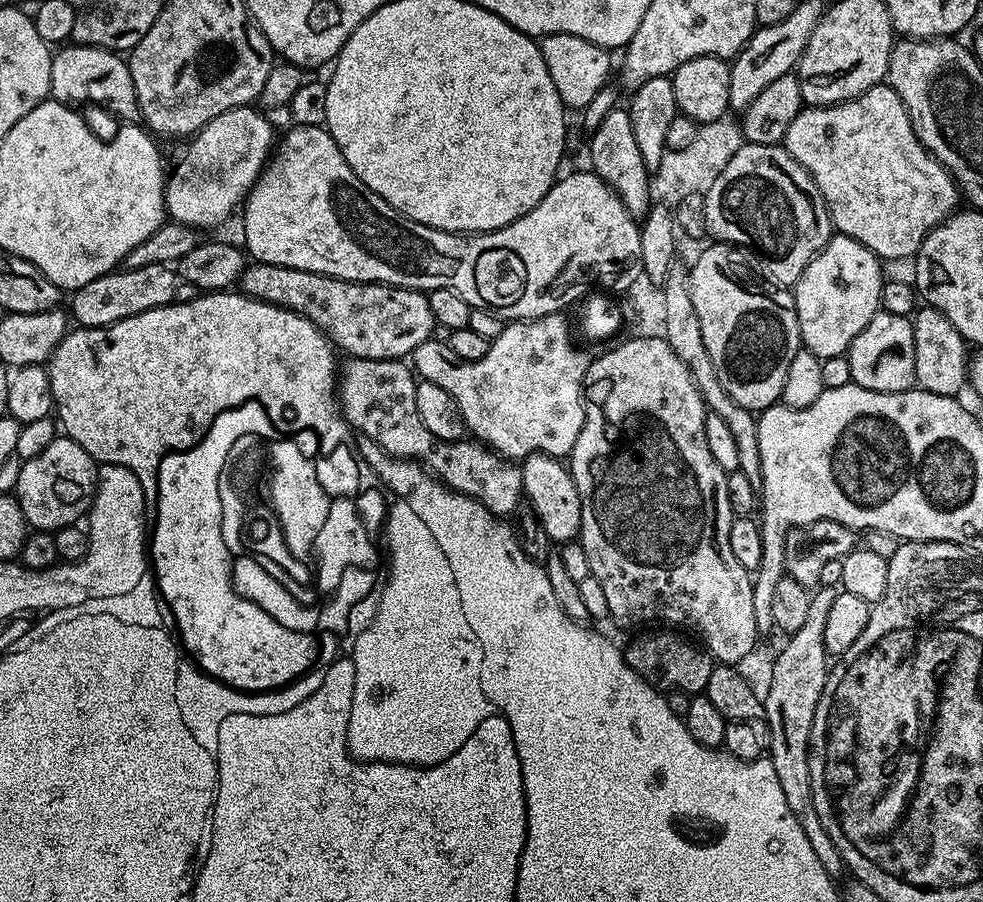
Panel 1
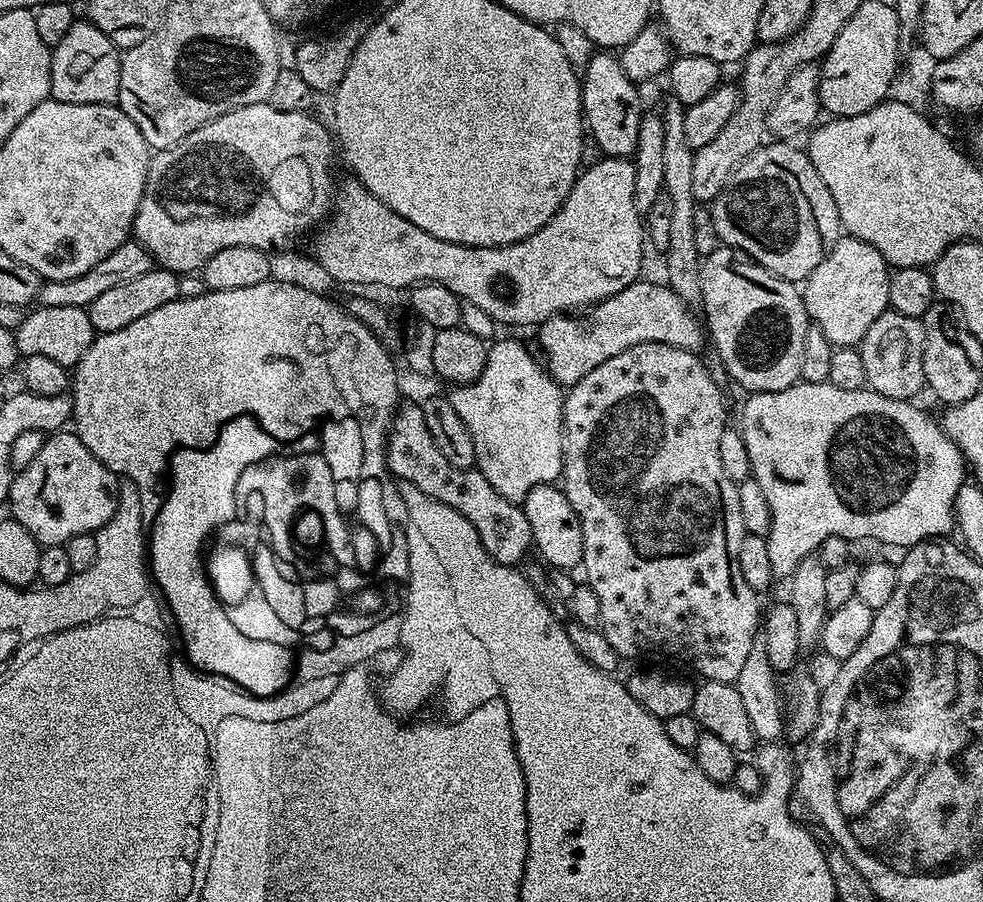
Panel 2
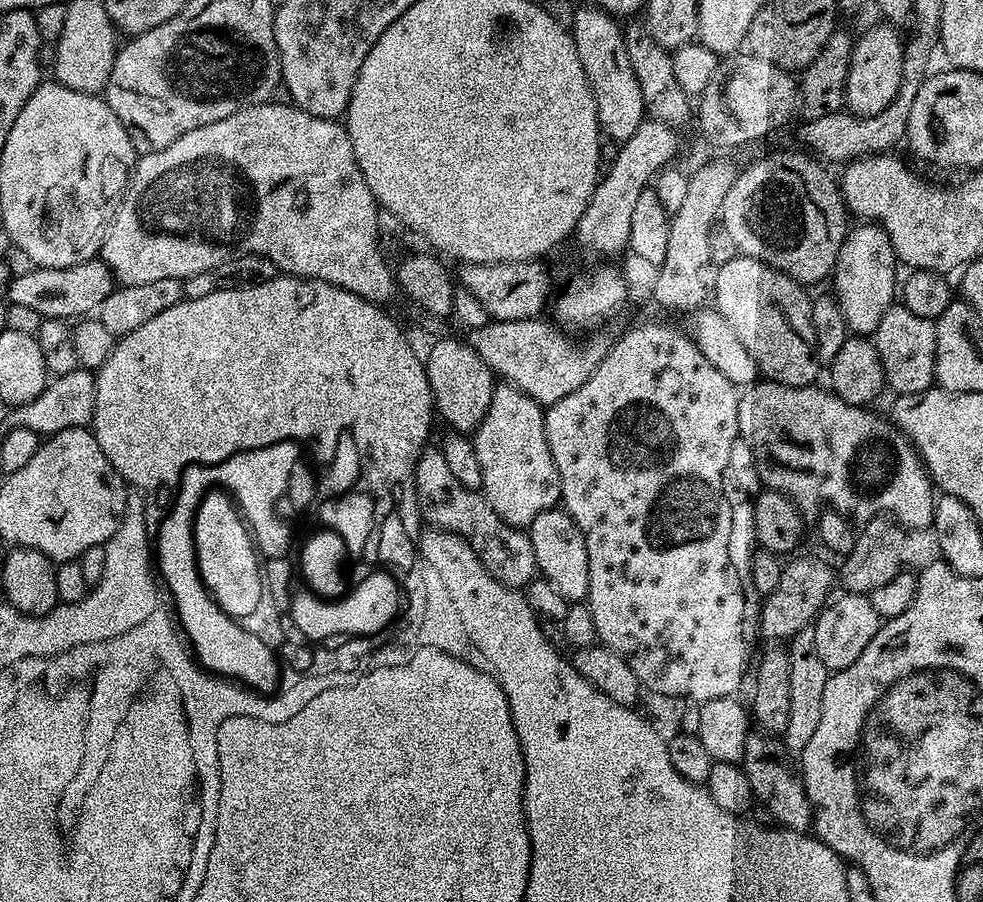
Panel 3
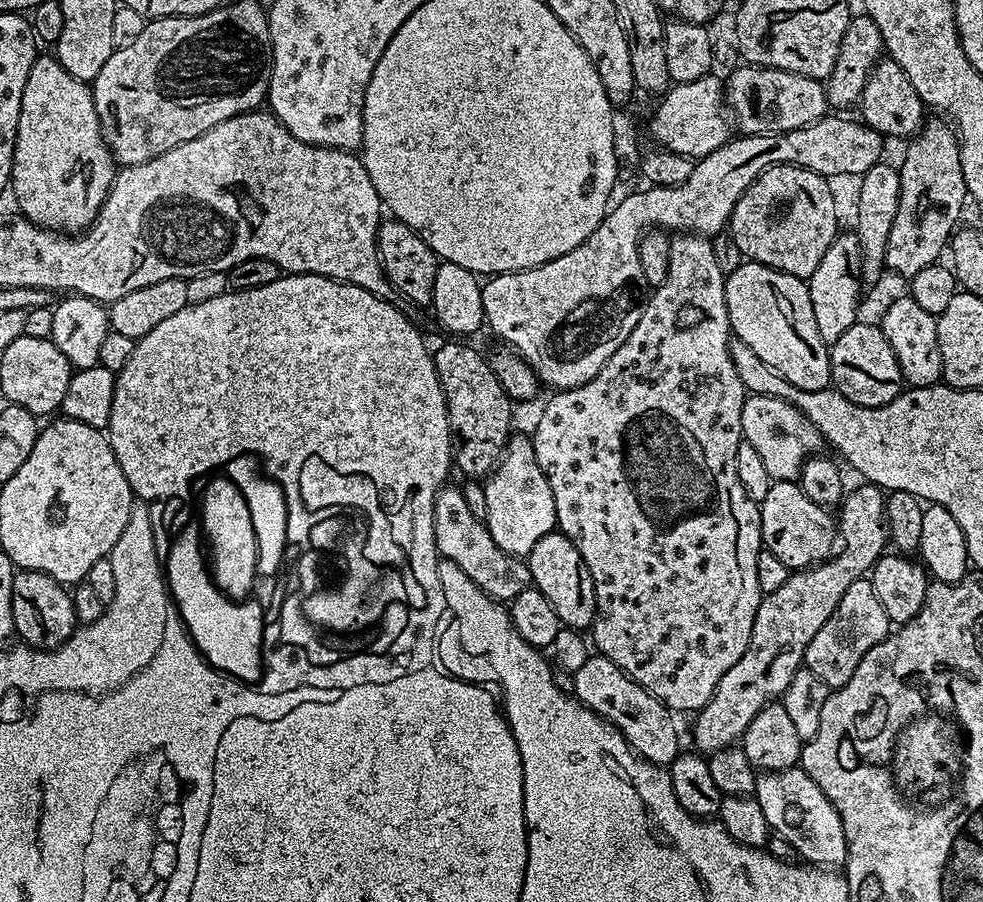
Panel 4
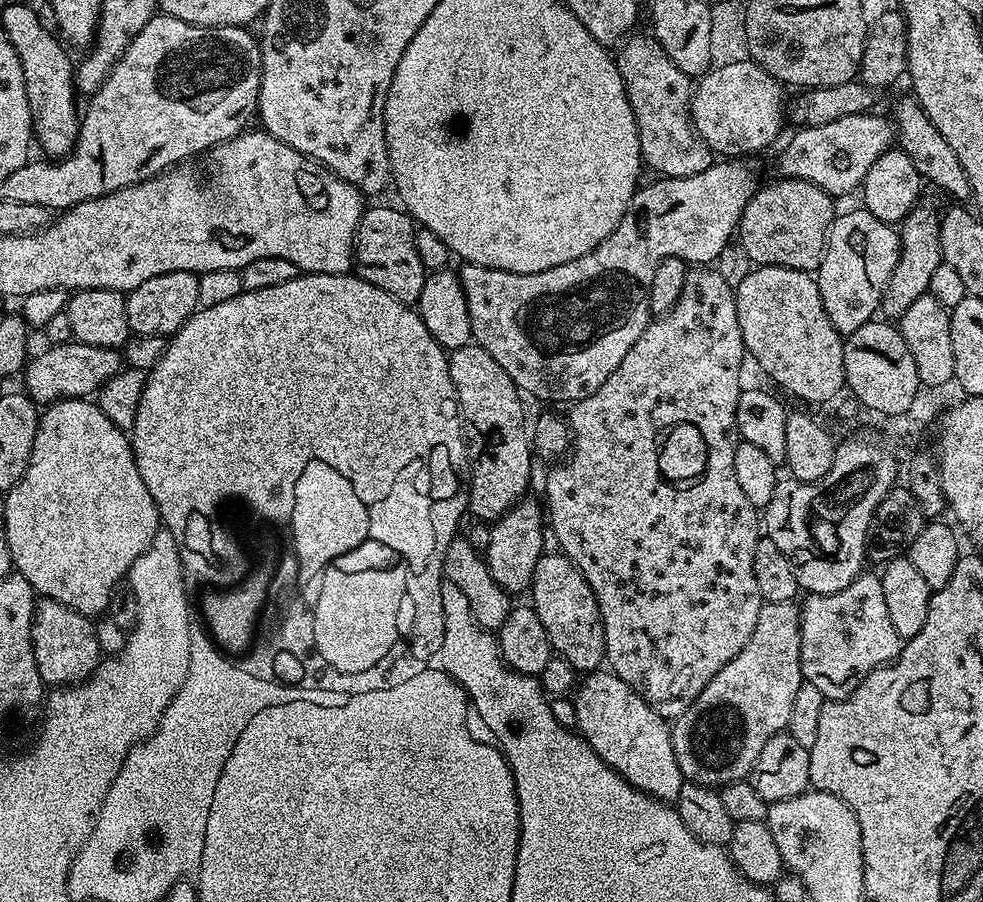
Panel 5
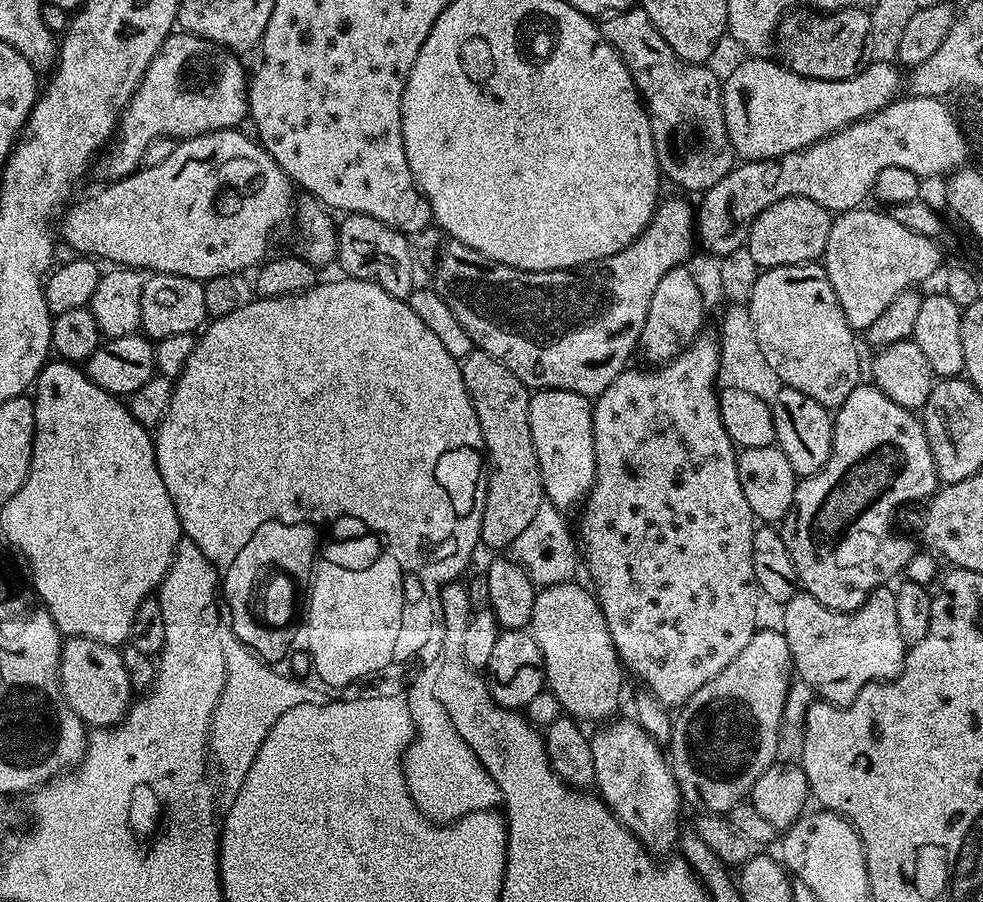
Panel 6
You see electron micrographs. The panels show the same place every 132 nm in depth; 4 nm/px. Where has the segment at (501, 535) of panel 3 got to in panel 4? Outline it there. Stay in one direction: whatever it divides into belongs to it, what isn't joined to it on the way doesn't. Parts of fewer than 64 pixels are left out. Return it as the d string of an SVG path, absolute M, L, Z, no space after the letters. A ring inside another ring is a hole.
M459 487L439 489L434 498L434 538L437 553L443 559L454 562L470 582L474 582L488 596L501 602L511 602L516 595L533 587L532 575L527 563L521 557L506 554L490 538L490 530L483 520L474 518L470 506L466 506L466 498Z

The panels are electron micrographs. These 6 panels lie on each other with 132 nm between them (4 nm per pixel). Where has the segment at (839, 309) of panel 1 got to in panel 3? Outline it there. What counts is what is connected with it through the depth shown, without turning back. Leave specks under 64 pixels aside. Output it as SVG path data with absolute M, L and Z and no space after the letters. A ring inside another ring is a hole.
M860 222L857 225L844 237L836 266L832 269L830 285L832 284L831 291L837 306L842 310L842 318L849 333L872 334L875 333L878 322L882 322L882 314L886 314L886 310L897 299L898 261L886 230L871 222Z

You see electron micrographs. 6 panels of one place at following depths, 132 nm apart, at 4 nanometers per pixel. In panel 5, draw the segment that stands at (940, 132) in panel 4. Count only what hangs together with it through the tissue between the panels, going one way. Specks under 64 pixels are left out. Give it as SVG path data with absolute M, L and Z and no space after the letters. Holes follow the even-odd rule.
M917 203L898 228L900 233L898 266L894 266L894 274L890 274L890 282L886 282L886 290L879 306L879 311L885 312L883 315L892 322L899 321L900 316L906 314L907 308L918 298L928 295L930 277L943 261L943 252L939 246L941 213L935 212L930 205L924 203Z

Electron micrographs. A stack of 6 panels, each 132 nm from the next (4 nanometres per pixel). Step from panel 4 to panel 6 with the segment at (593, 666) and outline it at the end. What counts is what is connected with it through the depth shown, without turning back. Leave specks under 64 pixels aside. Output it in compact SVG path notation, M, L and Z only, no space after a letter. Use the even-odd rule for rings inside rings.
M612 718L607 721L595 733L591 733L592 749L594 750L594 774L596 775L595 791L601 800L607 804L608 809L614 813L621 824L625 824L635 836L644 843L644 847L652 853L653 857L660 858L677 847L681 825L676 823L680 820L680 804L682 797L680 787L676 785L676 776L672 772L669 757L662 749L661 741L656 740L642 728L635 718L620 720Z

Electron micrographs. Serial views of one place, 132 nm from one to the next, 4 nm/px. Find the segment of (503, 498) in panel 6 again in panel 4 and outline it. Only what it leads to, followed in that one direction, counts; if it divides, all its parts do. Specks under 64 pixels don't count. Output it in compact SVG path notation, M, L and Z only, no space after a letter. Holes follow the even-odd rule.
M444 344L435 349L436 377L442 386L442 394L448 407L448 425L453 433L464 441L454 448L454 464L468 478L484 478L495 469L504 455L504 447L513 431L512 408L502 382L486 359L485 353L475 352L468 344Z

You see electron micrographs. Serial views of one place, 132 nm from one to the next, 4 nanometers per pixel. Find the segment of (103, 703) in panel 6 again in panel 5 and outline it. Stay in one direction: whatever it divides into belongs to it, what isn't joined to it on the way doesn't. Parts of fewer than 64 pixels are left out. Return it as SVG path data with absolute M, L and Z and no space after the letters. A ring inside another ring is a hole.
M37 599L32 619L32 645L40 676L48 686L71 686L87 680L100 665L96 626L89 617L62 602Z

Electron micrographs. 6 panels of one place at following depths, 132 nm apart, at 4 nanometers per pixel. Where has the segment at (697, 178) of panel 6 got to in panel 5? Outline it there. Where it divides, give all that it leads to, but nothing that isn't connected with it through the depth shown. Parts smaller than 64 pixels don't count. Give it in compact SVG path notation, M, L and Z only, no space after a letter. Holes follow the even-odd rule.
M629 35L619 45L620 53L617 51L614 59L626 86L626 98L630 98L630 110L634 110L641 161L664 178L702 174L702 170L714 163L714 153L697 134L692 122L693 77L682 74L682 70L670 62L670 54L662 50L655 36L636 35Z

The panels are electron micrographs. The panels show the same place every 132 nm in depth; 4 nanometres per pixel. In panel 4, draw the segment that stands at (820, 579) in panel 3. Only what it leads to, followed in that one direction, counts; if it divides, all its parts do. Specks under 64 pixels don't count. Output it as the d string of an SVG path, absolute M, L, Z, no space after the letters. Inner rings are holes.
M860 482L853 492L851 489L842 501L844 513L838 516L840 545L835 555L810 568L793 571L778 590L761 599L758 614L754 614L754 630L746 654L722 674L722 682L718 682L710 702L695 713L696 725L692 728L695 751L711 754L733 747L743 737L746 726L754 722L754 714L773 698L783 697L786 686L790 686L790 678L794 678L804 663L804 651L810 646L810 638L814 638L814 634L822 630L822 622L834 614L834 606L842 602L842 594L846 594L856 580L865 579L885 555L887 548L884 547L890 544L885 499L885 489L877 484Z

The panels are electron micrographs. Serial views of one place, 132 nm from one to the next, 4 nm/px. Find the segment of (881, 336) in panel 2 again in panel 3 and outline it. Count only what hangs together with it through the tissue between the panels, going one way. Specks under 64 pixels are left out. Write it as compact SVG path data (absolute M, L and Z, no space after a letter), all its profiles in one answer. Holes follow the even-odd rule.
M893 303L886 314L882 314L882 322L878 322L874 343L882 362L884 383L889 389L893 388L893 393L905 396L933 387L936 375L936 326L933 321L918 318L918 314L906 310L903 303Z

